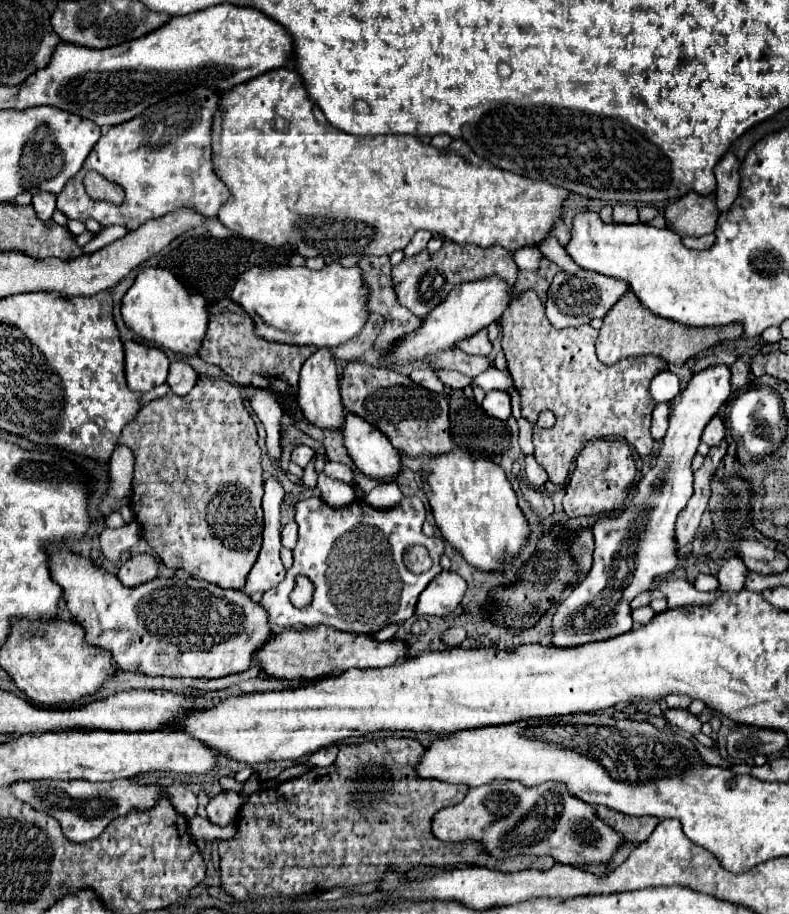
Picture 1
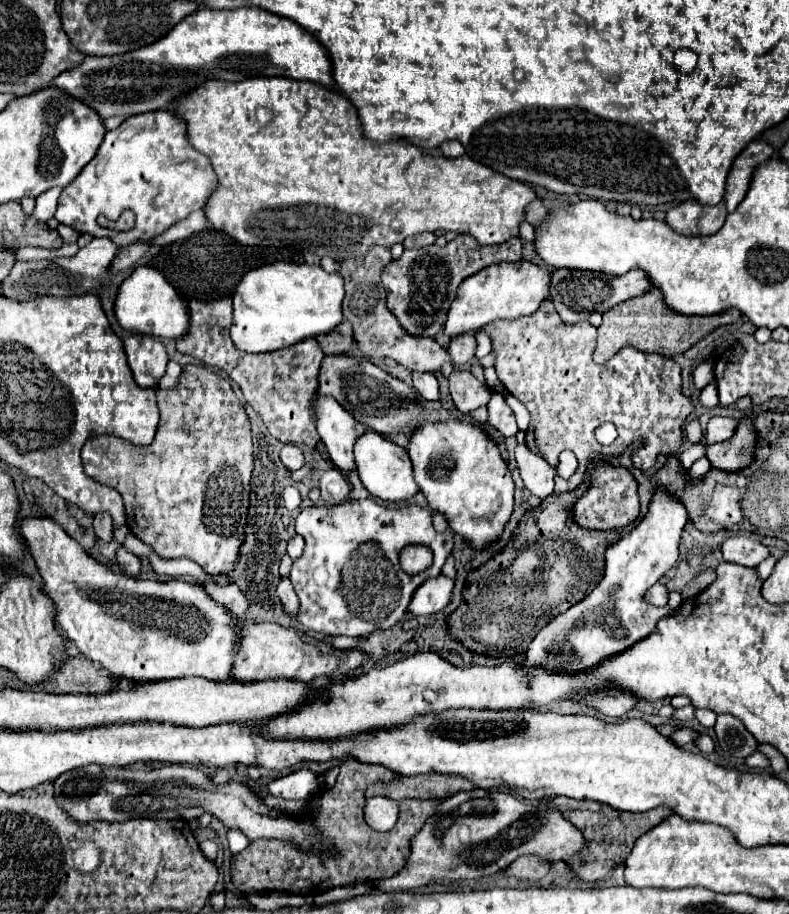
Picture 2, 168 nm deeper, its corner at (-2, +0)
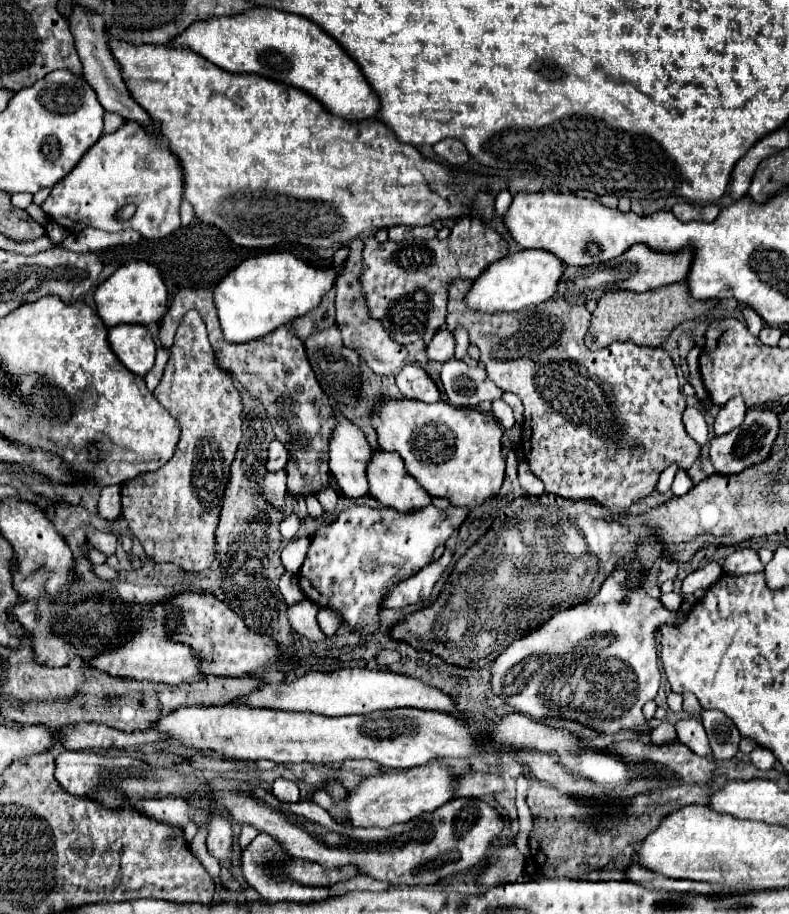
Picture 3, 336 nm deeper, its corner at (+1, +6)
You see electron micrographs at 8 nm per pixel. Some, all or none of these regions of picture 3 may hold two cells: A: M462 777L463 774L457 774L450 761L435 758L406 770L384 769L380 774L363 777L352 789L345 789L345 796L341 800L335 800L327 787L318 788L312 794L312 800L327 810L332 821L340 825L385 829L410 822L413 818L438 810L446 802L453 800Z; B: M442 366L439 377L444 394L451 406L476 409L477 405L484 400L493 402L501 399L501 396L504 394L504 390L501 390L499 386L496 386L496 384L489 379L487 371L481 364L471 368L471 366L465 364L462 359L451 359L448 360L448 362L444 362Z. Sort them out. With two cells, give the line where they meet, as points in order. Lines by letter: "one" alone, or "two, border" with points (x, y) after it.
A: one
B: one

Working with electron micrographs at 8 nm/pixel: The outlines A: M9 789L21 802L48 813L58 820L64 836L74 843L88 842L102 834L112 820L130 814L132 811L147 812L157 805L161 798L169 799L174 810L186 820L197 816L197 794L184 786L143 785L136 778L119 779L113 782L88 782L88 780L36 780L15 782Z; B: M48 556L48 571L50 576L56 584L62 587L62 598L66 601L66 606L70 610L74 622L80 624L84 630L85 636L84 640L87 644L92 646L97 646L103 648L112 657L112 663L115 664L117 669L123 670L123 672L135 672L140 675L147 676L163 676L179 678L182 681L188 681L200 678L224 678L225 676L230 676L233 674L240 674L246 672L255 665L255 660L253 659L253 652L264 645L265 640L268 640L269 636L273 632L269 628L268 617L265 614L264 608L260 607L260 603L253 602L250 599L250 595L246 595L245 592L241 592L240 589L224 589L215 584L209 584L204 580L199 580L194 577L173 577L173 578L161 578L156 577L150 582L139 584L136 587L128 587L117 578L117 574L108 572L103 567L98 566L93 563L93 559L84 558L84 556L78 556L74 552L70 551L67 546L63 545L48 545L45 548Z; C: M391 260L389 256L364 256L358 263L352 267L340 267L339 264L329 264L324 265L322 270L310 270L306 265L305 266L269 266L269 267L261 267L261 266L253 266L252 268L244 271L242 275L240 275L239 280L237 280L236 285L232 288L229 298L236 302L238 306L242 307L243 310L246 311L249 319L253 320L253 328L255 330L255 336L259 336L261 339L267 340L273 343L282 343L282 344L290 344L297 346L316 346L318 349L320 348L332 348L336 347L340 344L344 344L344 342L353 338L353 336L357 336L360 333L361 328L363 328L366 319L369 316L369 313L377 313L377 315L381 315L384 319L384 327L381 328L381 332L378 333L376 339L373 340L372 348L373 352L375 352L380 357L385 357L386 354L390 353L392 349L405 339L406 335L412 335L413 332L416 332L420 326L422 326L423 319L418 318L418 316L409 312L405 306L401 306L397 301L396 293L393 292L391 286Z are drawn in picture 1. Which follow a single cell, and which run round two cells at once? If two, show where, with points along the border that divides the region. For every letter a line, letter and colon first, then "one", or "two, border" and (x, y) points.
A: one
B: one
C: two, border (356, 265), (366, 290), (365, 305), (369, 312)

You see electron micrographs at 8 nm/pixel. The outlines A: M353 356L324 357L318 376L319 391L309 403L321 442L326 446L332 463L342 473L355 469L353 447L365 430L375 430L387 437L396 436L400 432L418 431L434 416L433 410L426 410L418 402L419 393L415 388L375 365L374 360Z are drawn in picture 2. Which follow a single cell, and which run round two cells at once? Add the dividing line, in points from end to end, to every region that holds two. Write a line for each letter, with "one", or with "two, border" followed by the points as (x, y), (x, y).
A: two, border (318, 391), (330, 394), (357, 421), (367, 428)

